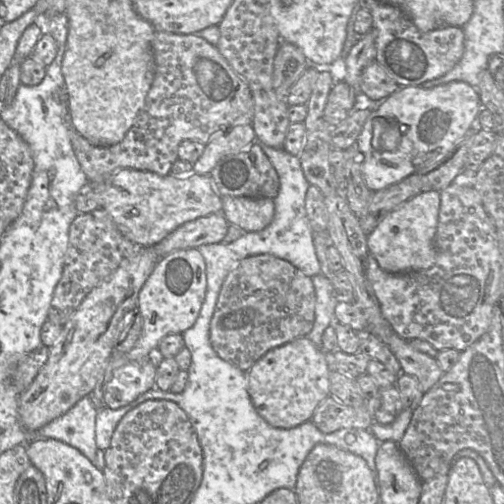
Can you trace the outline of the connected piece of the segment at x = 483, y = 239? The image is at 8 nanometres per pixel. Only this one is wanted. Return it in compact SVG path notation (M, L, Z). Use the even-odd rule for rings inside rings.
M450 184L440 192L440 210L435 236L435 263L424 271L392 274L380 268L369 253L368 279L380 303L383 317L393 331L406 341L421 339L437 351L454 349L462 352L477 341L489 328L493 308L500 298L502 259L494 224L484 209L482 199L474 187Z

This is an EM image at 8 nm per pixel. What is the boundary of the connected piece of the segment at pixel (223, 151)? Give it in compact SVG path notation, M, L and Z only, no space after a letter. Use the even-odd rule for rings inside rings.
M236 123L210 139L203 154L193 163L192 170L195 174L210 175L222 158L245 150L255 141L256 134L251 123Z

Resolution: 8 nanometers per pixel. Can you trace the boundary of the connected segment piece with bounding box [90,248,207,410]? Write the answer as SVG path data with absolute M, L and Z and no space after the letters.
M197 248L173 251L161 257L144 283L138 295L138 310L143 319L141 335L135 346L126 354L113 353L103 378L93 392L96 408L105 407L104 393L115 370L128 362L155 358L160 341L169 334L182 334L192 327L198 318L206 295L205 261Z

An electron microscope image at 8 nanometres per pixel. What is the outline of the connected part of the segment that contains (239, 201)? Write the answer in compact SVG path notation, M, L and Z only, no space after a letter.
M225 196L221 213L229 225L236 225L246 232L261 231L274 217L274 199Z

